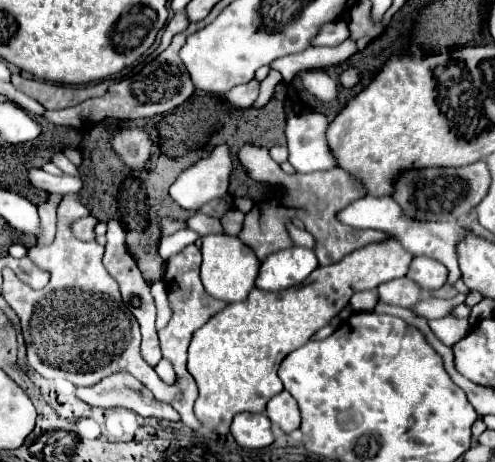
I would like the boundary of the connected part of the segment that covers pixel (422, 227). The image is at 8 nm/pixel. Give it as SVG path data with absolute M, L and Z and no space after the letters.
M367 195L367 197L355 199L353 203L343 207L341 211L337 211L335 217L343 225L349 225L349 227L355 227L355 229L383 231L383 233L391 235L391 239L397 239L413 255L425 255L425 257L433 257L433 259L441 261L449 269L447 283L455 283L459 279L455 245L459 243L459 239L463 237L463 231L467 231L467 229L463 229L459 225L451 225L451 223L423 223L423 221L417 221L417 219L407 219L403 215L403 209L395 203L393 197L369 197Z

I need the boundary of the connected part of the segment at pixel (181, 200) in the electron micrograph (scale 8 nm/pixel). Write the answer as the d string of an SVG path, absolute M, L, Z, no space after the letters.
M225 145L217 147L209 157L197 161L183 171L171 185L169 193L183 209L197 211L203 203L227 195L231 173L231 157Z

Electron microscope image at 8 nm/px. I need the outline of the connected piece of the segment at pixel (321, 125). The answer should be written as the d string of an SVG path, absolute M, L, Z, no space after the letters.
M321 113L293 115L287 119L285 137L289 147L289 163L297 173L313 173L333 169L335 159L325 141L327 119Z

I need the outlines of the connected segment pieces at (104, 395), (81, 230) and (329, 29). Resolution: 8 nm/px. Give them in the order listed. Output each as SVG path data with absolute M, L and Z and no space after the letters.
M125 371L105 377L93 387L83 387L77 391L77 395L91 406L123 407L143 417L179 421L179 415L171 405L155 401L151 391Z
M87 215L87 217L83 217L83 219L79 219L79 221L75 221L73 223L73 235L77 237L77 239L81 239L81 241L91 241L93 239L93 231L95 231L95 225L97 225L99 221L93 217L93 215Z
M337 19L335 23L325 23L319 29L319 35L315 35L315 39L311 39L313 47L335 47L339 43L343 43L349 37L347 31L347 23L343 19Z

